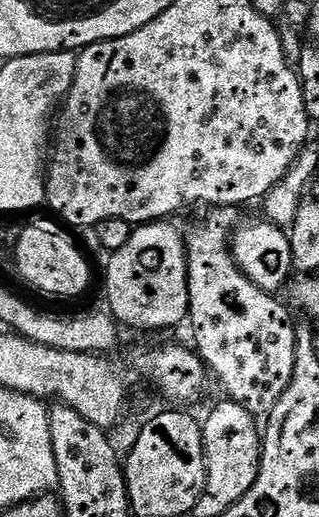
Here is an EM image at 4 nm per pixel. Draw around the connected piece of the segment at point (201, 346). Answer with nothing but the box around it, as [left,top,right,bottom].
[184,224,297,418]

